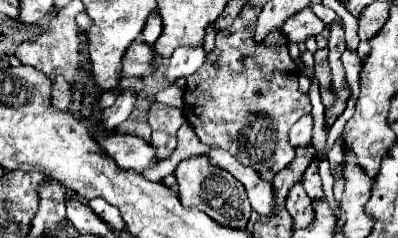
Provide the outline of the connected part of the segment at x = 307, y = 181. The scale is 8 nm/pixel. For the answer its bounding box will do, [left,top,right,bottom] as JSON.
[303,159,323,201]

